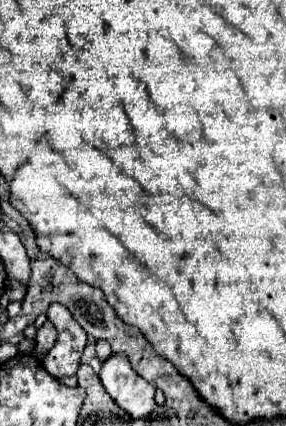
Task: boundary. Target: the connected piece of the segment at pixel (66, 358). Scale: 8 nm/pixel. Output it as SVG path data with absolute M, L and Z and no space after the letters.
M50 304L46 316L56 326L58 338L54 348L44 356L42 366L54 378L72 376L78 370L80 356L86 346L86 332L76 320L72 320L72 314L62 304Z

